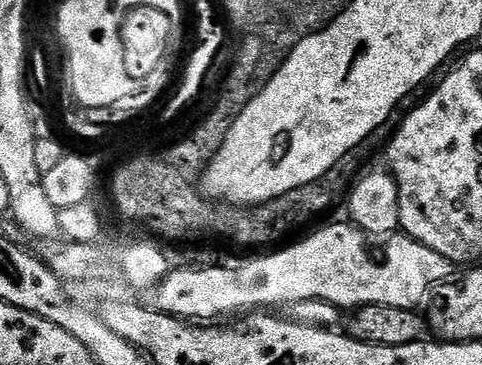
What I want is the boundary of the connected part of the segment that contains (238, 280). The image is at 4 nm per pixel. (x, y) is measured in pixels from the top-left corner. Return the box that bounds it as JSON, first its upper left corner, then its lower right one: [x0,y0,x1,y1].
[148,222,452,322]

